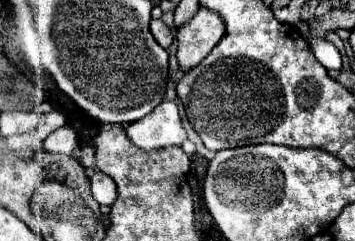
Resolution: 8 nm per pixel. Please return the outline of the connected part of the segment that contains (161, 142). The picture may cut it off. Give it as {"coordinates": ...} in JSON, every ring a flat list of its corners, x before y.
{"coordinates":[[162,101,152,113,136,123,124,127,128,139,142,151,180,147,186,141,186,131,182,127,178,107,172,101]]}

